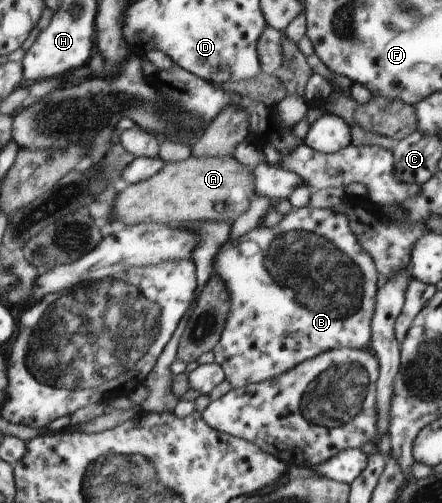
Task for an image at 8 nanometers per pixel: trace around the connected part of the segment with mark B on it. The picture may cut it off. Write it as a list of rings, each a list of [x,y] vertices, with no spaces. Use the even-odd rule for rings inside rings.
[[[293,208],[275,226],[256,226],[234,242],[226,240],[216,254],[214,274],[224,280],[230,294],[230,312],[219,344],[213,349],[215,363],[224,370],[232,387],[264,382],[298,366],[300,362],[336,348],[367,349],[371,345],[371,321],[380,286],[372,256],[358,244],[346,214],[332,208]]]

